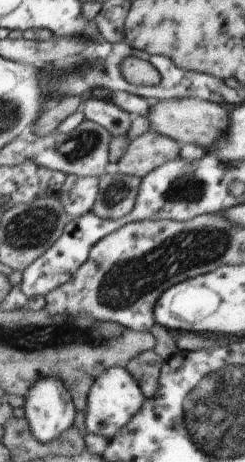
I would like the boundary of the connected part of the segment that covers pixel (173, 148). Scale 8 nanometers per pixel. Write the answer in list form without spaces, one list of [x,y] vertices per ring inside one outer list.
[[[149,130],[131,141],[129,148],[125,150],[125,154],[123,154],[121,160],[117,163],[118,173],[142,179],[154,168],[183,156],[179,152],[181,147],[173,138],[167,138],[163,134],[157,134],[157,132]]]

